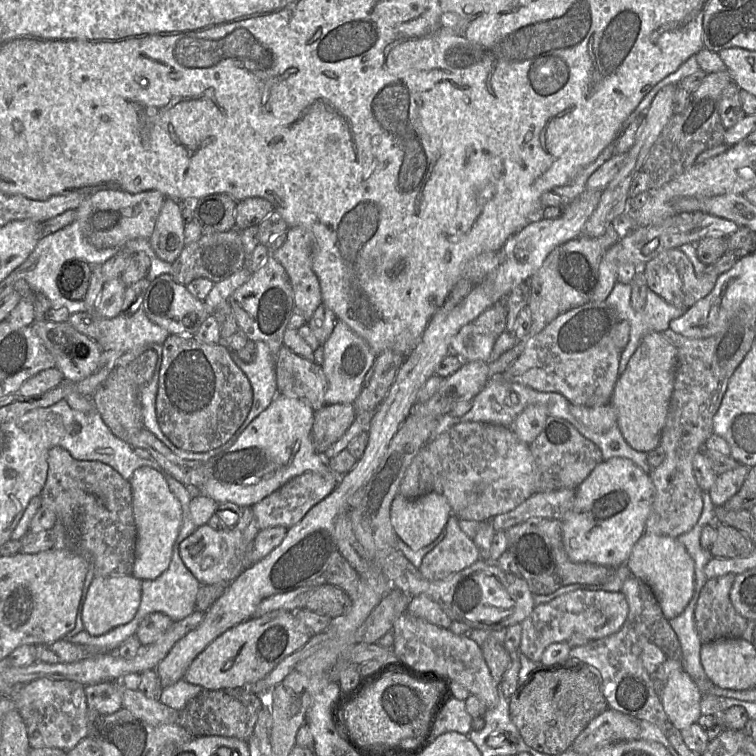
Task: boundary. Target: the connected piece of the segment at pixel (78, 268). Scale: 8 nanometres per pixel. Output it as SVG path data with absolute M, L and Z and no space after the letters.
M79 259L65 262L57 276L60 293L67 299L83 300L90 285L92 266Z

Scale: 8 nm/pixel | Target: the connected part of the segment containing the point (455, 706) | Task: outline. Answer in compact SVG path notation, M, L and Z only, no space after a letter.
M453 697L441 711L433 728L433 738L447 733L458 732L467 735L472 730L473 717L468 713L465 701Z

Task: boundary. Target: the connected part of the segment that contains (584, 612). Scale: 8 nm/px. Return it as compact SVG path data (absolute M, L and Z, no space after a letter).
M580 589L561 595L550 602L536 606L522 623L520 652L535 663L540 663L546 648L558 642L568 642L574 634L580 634L589 641L599 640L618 632L624 625L629 613L625 595L620 592Z

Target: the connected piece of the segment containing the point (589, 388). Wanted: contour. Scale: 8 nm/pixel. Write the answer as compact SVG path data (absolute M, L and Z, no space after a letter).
M591 301L580 307L571 309L563 314L560 314L550 324L548 324L538 335L536 335L527 342L527 345L522 354L519 356L519 358L501 376L511 383L519 383L540 392L559 393L565 398L567 398L570 404L583 405L587 407L598 407L611 404L614 388L618 378L620 377L618 374L618 369L622 351L615 346L612 339L613 330L619 323L619 321L620 319L615 308L613 308L606 302Z

